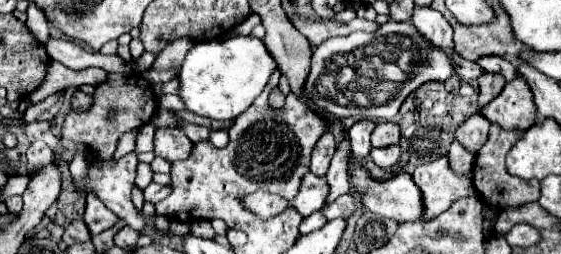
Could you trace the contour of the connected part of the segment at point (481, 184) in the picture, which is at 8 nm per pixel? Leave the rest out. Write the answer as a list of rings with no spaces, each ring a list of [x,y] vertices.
[[[491,124],[489,138],[477,152],[477,160],[473,166],[473,182],[479,190],[479,194],[483,196],[483,200],[495,212],[499,212],[503,206],[521,206],[527,202],[535,202],[539,198],[539,180],[537,178],[525,180],[525,178],[519,178],[519,176],[513,176],[507,172],[505,156],[511,150],[511,146],[517,142],[517,138],[521,138],[521,130],[505,130],[497,124]]]

